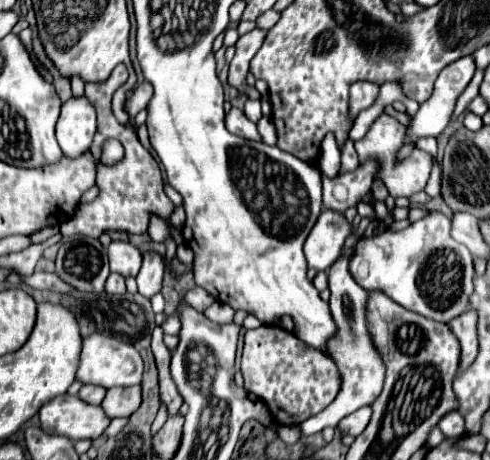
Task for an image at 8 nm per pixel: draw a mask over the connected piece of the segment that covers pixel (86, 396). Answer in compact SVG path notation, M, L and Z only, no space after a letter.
M84 385L80 389L80 399L90 403L90 405L100 405L102 399L106 397L106 389L104 387L96 387L96 385Z

